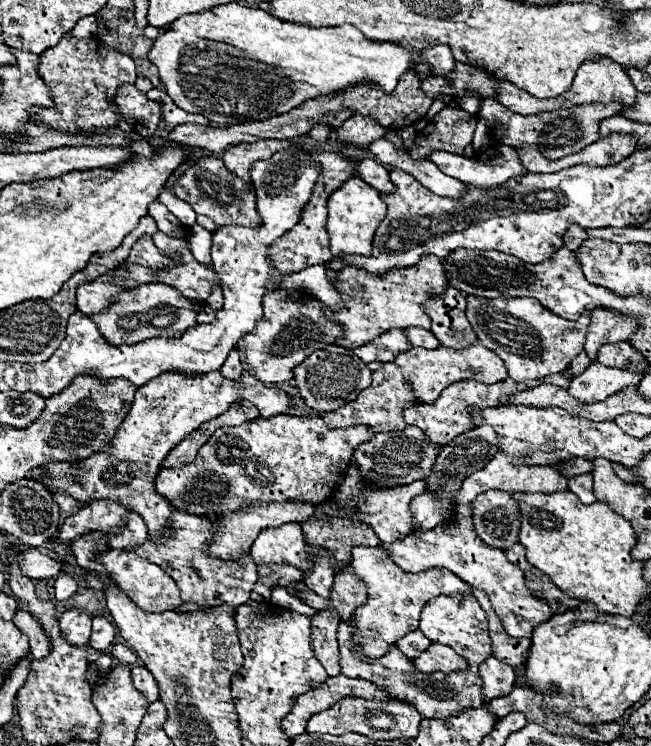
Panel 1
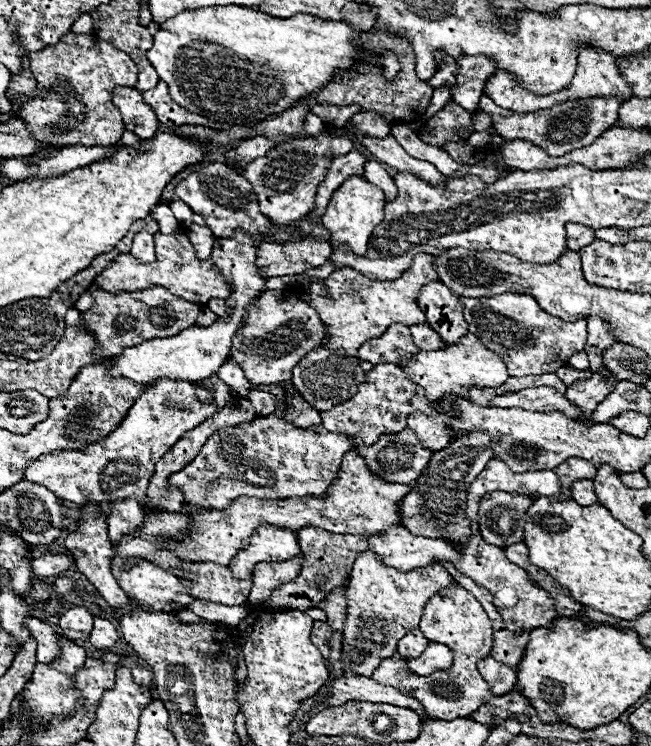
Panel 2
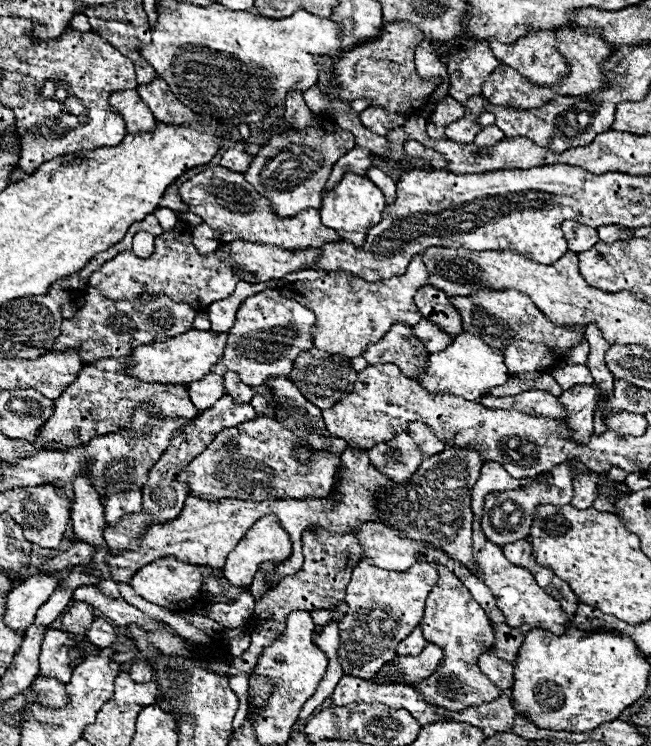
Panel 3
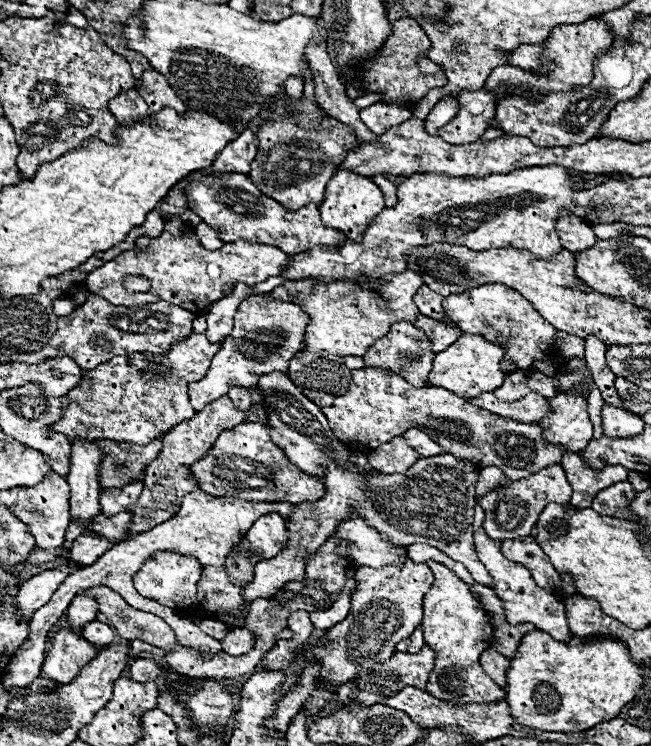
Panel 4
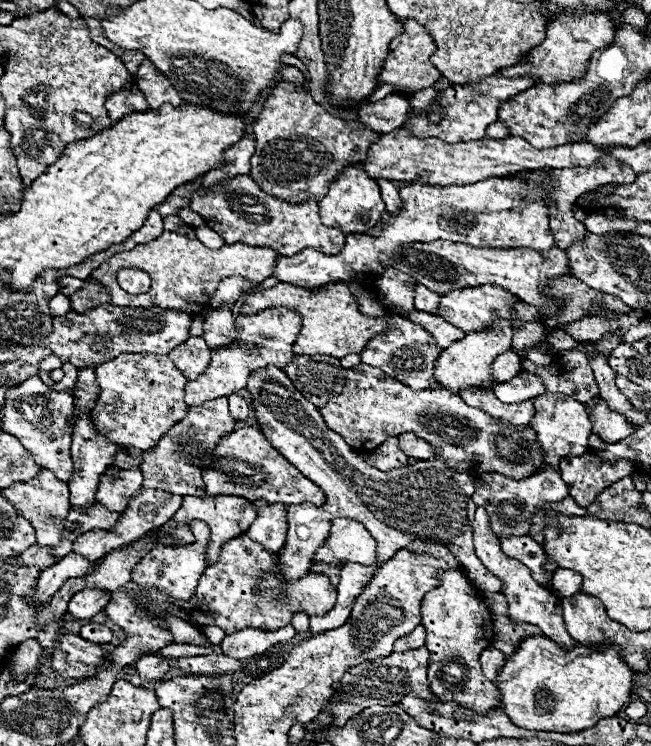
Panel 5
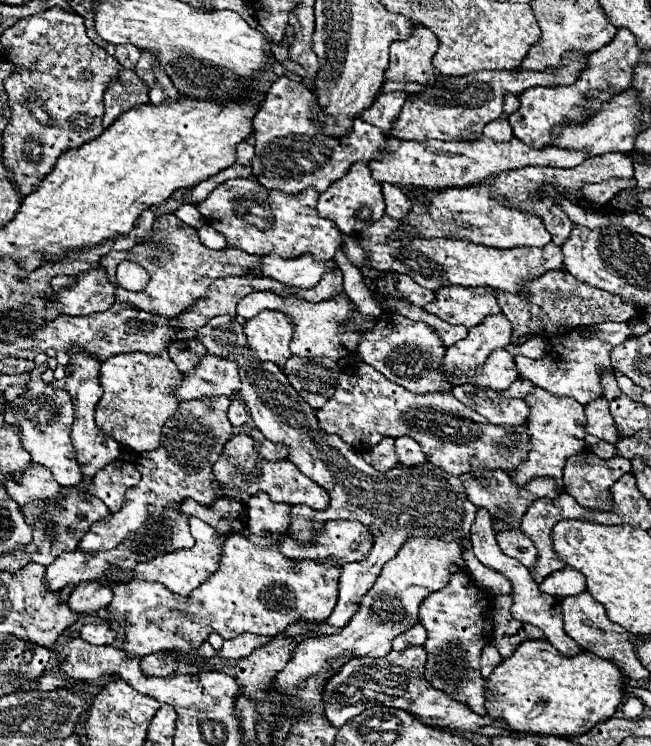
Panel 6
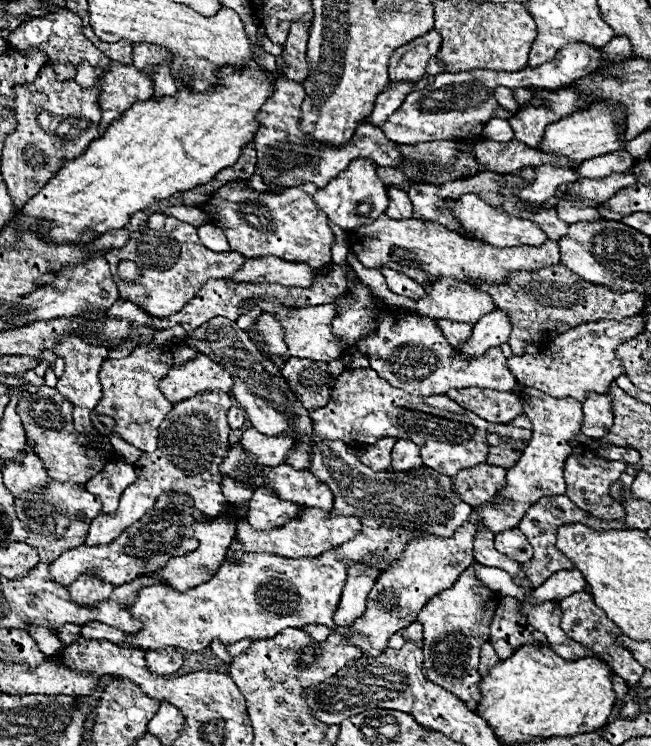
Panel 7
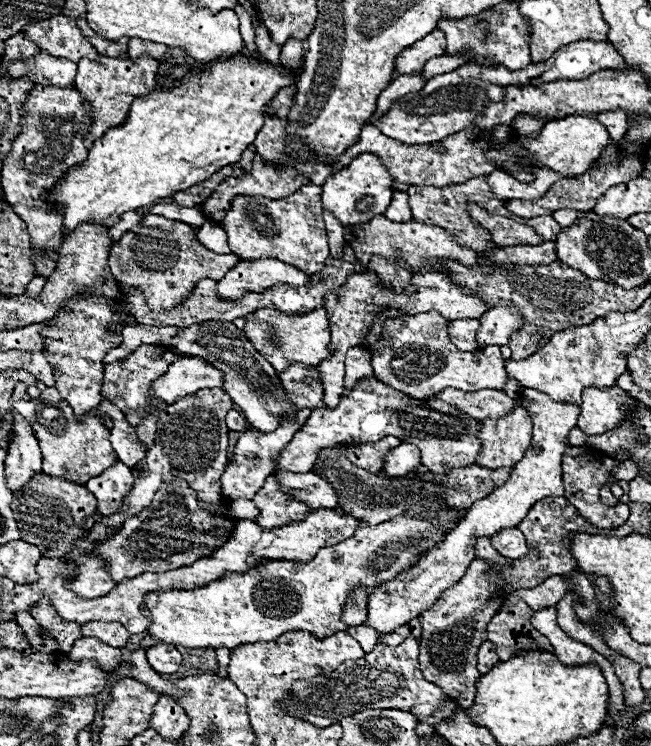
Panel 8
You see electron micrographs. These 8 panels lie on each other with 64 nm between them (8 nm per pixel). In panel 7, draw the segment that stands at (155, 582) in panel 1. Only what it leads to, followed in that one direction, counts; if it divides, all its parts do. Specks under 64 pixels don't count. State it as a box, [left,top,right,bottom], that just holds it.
[142,516,236,592]

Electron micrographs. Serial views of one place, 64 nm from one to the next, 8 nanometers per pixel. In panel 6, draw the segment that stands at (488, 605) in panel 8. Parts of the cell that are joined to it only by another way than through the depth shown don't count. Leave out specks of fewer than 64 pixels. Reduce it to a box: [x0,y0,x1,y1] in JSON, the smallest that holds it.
[420,572,492,716]

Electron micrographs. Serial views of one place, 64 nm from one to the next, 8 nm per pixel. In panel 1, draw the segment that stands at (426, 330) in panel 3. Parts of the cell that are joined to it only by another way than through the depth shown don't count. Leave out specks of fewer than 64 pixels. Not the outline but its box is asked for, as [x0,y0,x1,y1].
[406,328,440,350]

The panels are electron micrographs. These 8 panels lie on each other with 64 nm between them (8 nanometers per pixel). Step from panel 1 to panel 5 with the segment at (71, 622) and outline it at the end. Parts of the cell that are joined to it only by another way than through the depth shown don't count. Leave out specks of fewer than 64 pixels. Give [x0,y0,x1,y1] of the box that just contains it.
[68,588,110,620]

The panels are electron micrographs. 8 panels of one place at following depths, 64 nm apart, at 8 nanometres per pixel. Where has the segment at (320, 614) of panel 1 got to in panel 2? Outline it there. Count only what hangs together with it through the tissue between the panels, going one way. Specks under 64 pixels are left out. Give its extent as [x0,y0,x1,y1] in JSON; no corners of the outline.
[312,622,332,668]

